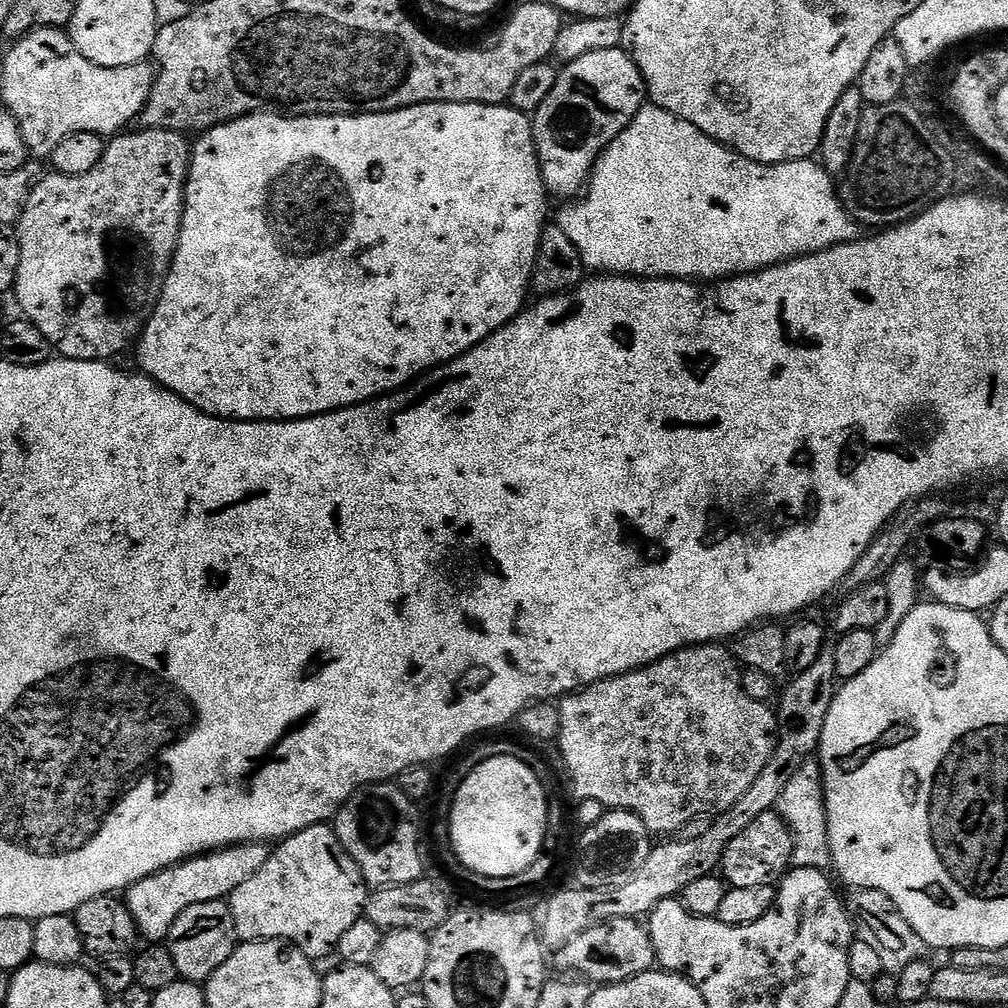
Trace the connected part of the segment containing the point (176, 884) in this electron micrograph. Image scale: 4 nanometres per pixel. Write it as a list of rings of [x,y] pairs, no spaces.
[[[221,848],[191,860],[183,860],[173,868],[162,870],[150,878],[144,878],[133,888],[127,889],[126,903],[130,914],[136,919],[139,935],[148,942],[167,941],[172,924],[190,906],[215,900],[227,901],[230,891],[230,848]]]

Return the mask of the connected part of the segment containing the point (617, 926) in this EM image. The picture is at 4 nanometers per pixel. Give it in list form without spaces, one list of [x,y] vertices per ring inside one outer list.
[[[639,919],[613,920],[610,926],[589,928],[587,933],[571,945],[572,964],[593,985],[621,984],[632,980],[644,972],[653,971],[656,951],[652,945],[652,935]]]

